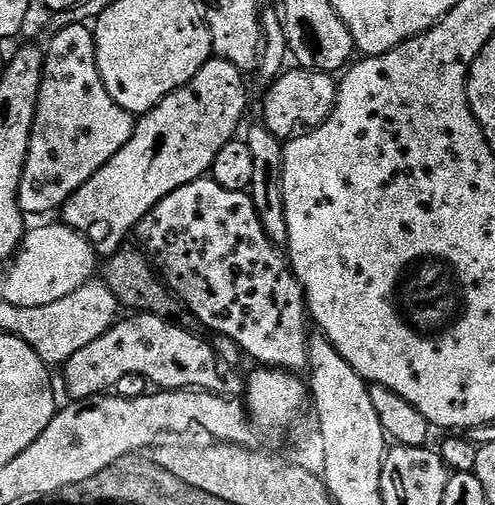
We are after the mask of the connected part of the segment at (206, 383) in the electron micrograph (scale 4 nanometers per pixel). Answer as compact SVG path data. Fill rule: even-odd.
M133 313L128 317L130 319L122 318L114 323L105 334L79 349L79 353L63 365L70 400L90 399L93 395L108 392L127 375L142 375L152 386L154 383L154 388L166 391L196 389L226 397L242 394L243 379L221 364L211 344L204 343L187 328L169 323L173 321L164 315Z

